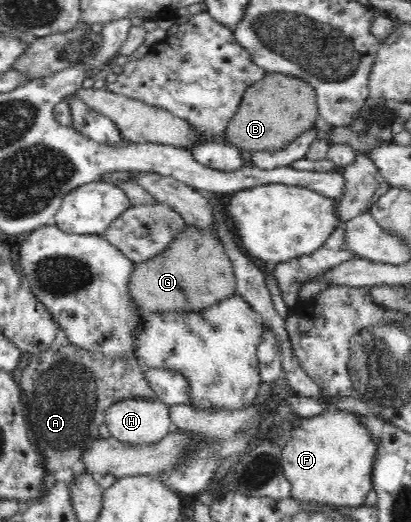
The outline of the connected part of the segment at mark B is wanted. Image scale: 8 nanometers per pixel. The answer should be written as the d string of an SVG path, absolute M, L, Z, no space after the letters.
M267 72L267 76L245 90L237 112L224 132L224 142L240 151L283 150L297 136L315 128L318 115L316 90L300 78Z

